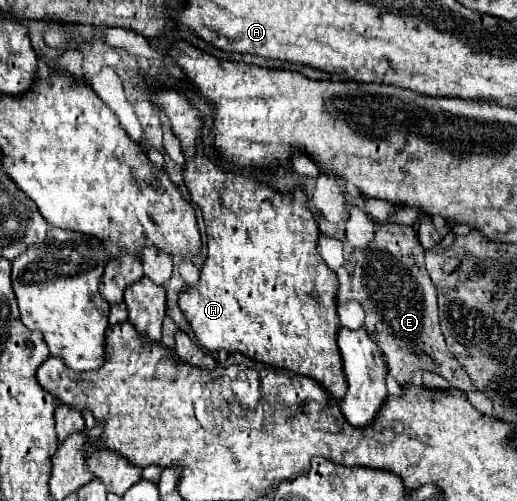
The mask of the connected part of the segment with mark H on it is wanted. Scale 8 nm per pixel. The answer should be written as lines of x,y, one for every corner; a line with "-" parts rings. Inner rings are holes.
164,89
156,91
152,101
170,117
172,131
180,139
182,153
186,157
184,183
192,201
200,207
206,223
208,257
204,261
198,287
186,289
180,295
180,309
186,315
186,321
190,323
200,347
204,347
208,353
242,353
270,367
306,375
326,389
330,401
338,403
348,391
348,381
342,373
342,357
336,345
336,333
340,327
336,313
338,277
328,269
318,253
320,229
308,209
304,191
296,189
292,195
282,195
264,183
222,171
222,167
204,155
200,121
186,97
172,89

